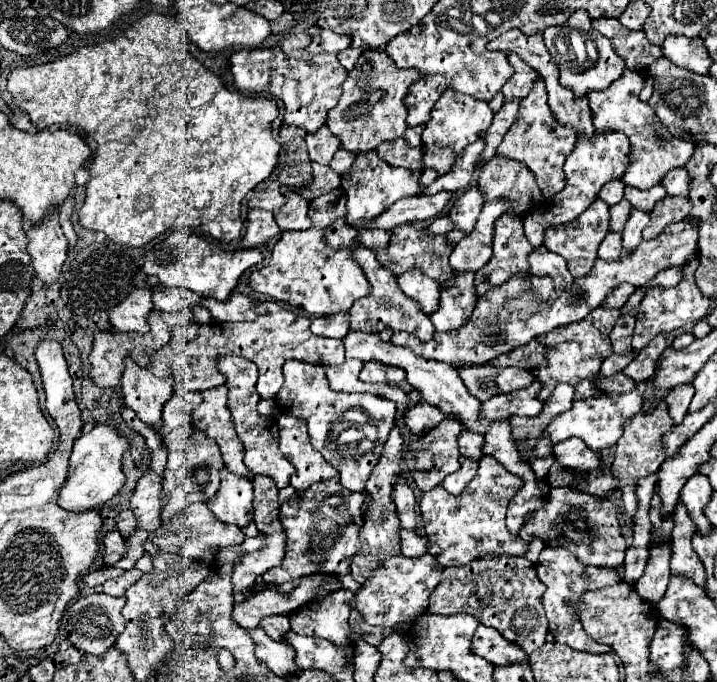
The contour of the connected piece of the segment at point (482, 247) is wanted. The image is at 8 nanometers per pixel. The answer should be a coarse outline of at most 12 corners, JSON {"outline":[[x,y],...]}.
{"outline":[[484,203],[478,223],[450,255],[454,271],[492,257],[494,221],[506,203]]}

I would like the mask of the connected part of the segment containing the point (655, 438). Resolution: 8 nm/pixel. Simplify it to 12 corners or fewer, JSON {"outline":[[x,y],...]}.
{"outline":[[666,407],[624,423],[612,473],[628,517],[638,505],[636,481],[656,473],[662,435],[674,421]]}

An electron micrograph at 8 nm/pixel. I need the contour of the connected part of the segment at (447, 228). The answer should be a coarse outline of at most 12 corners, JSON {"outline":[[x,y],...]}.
{"outline":[[438,217],[428,229],[444,235],[454,229],[450,217]]}

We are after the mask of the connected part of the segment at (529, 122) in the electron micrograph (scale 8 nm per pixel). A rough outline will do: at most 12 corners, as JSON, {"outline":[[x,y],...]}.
{"outline":[[538,79],[498,155],[522,161],[542,195],[566,187],[574,129],[554,119]]}

